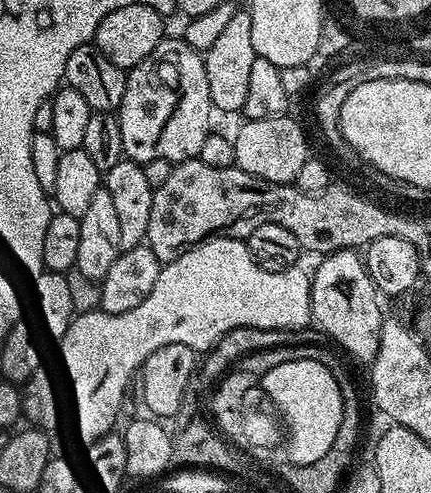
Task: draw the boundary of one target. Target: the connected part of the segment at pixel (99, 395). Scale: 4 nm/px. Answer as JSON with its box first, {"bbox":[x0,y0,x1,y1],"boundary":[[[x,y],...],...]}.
{"bbox":[64,235,312,447],"boundary":[[[215,235],[198,245],[191,245],[175,261],[167,261],[160,271],[160,279],[156,279],[156,287],[152,287],[152,295],[140,303],[140,307],[132,307],[132,311],[120,311],[119,313],[106,313],[100,307],[94,307],[91,313],[79,312],[74,318],[72,327],[68,327],[64,338],[66,344],[66,377],[70,380],[70,389],[68,385],[68,397],[74,400],[74,429],[78,432],[78,437],[83,441],[83,446],[89,447],[94,442],[106,436],[115,428],[118,421],[118,412],[122,409],[122,404],[126,401],[126,388],[130,385],[130,380],[135,380],[136,374],[141,370],[142,364],[152,355],[152,351],[160,351],[160,347],[168,347],[168,343],[184,343],[196,351],[209,351],[214,348],[218,340],[233,328],[240,327],[258,327],[268,329],[300,329],[309,326],[312,321],[312,294],[310,283],[312,277],[309,272],[305,273],[302,267],[292,269],[265,269],[256,263],[256,259],[250,253],[250,246],[245,240],[237,237],[223,237]]]}

